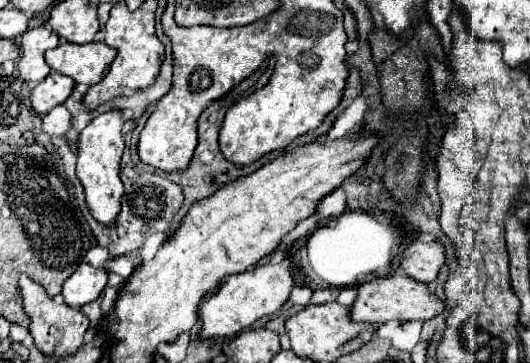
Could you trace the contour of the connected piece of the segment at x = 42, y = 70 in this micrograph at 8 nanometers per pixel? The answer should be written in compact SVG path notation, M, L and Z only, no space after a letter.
M36 27L28 29L22 35L22 57L18 61L18 71L24 81L40 83L50 73L50 67L44 61L44 51L58 47L60 37L48 27Z

